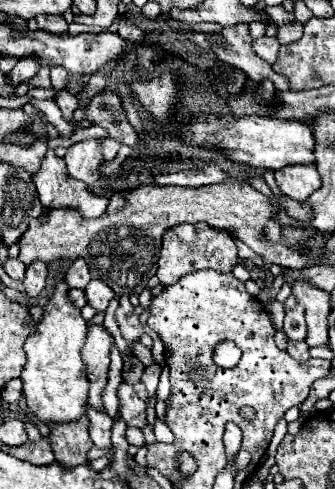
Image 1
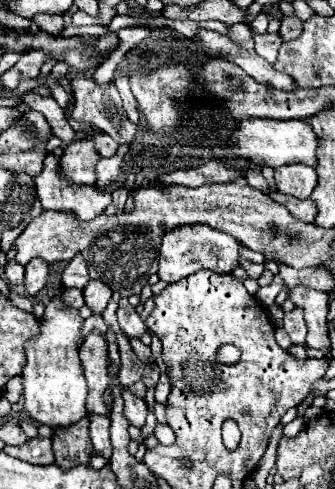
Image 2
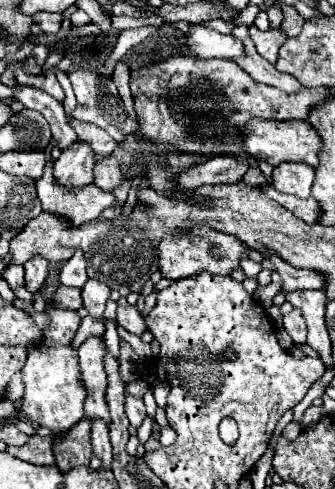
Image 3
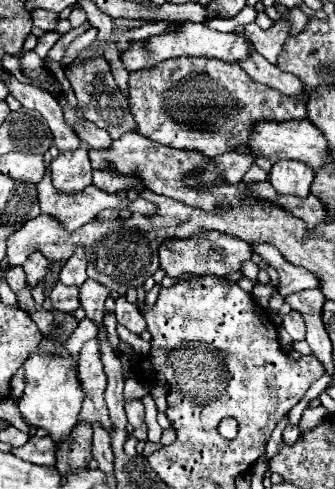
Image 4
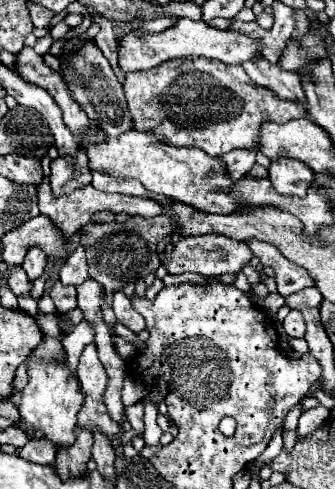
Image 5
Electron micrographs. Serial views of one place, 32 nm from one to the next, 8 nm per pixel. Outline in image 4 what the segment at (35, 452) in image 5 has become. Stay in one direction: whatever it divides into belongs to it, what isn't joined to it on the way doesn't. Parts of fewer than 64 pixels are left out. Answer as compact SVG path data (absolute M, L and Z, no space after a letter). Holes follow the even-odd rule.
M30 436L30 440L22 448L12 448L14 456L44 466L54 466L54 452L56 452L56 444L48 436L46 438Z

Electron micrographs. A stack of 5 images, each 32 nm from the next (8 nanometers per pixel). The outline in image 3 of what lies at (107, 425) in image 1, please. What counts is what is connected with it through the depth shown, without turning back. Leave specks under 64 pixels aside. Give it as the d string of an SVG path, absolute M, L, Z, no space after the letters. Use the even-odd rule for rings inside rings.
M104 420L92 422L92 448L94 448L94 456L102 460L102 470L110 470L112 446L110 446L110 436L108 436L108 426L104 424Z

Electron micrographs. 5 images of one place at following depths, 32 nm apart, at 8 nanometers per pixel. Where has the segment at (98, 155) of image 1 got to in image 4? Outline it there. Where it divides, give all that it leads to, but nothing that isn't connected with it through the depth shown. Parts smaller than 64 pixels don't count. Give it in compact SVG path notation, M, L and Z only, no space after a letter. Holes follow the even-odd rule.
M80 144L76 152L62 152L52 160L52 184L58 192L76 192L92 184L92 166L88 158L88 144Z

